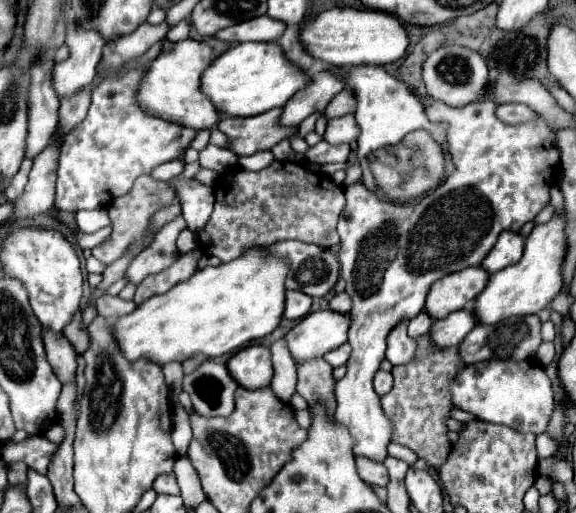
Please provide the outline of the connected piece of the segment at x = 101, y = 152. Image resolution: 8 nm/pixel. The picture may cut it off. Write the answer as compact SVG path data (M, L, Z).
M166 20L158 26L152 26L148 22L140 24L138 30L134 30L128 36L116 38L106 42L104 52L102 52L102 60L98 62L96 74L102 76L102 80L96 84L96 88L92 90L92 102L88 108L88 116L86 120L74 128L74 132L70 132L70 136L66 136L66 142L62 142L60 148L60 156L58 156L58 182L56 182L56 208L64 210L64 212L78 212L78 210L94 210L106 204L106 196L110 198L118 198L124 196L134 180L142 174L150 174L154 166L176 160L178 154L190 146L196 130L192 128L184 128L178 124L172 124L168 120L156 118L156 116L148 116L140 104L138 104L138 88L142 82L142 76L146 74L148 66L138 66L138 68L126 68L126 64L130 60L136 60L138 56L142 56L154 42L158 42L160 38L166 36L170 25Z

